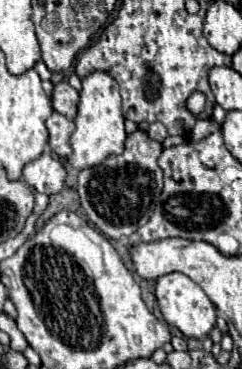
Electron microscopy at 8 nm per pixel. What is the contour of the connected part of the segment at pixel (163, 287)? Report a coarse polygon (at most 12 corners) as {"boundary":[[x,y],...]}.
{"boundary":[[184,273],[156,281],[166,323],[204,339],[216,325],[214,303]]}

